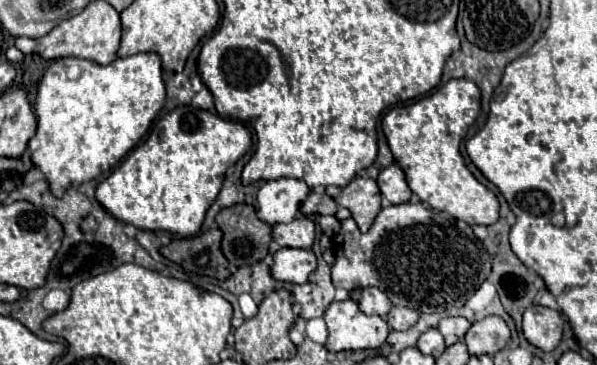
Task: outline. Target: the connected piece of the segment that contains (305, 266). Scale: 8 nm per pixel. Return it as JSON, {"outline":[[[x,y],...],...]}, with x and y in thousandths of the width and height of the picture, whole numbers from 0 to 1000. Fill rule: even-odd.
{"outline":[[[471,679],[457,696],[454,756],[461,767],[484,778],[511,778],[528,734],[531,734],[531,712],[521,685]]]}

